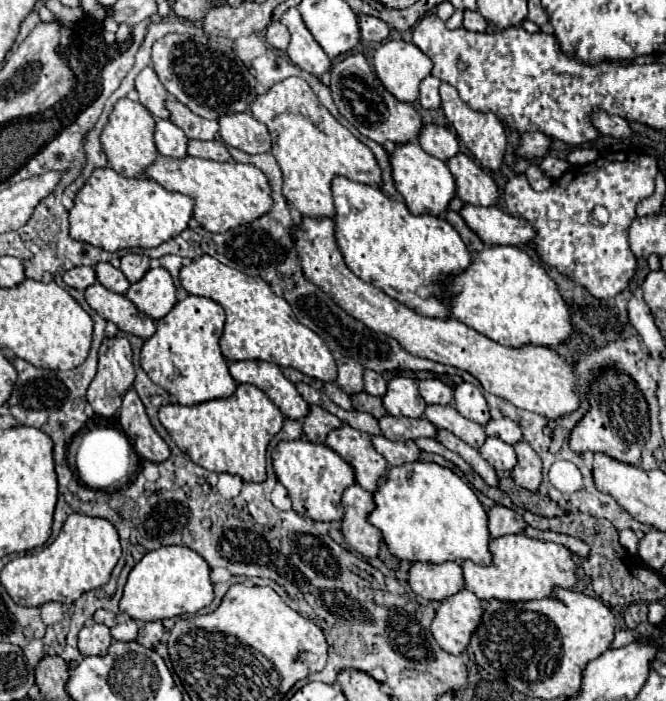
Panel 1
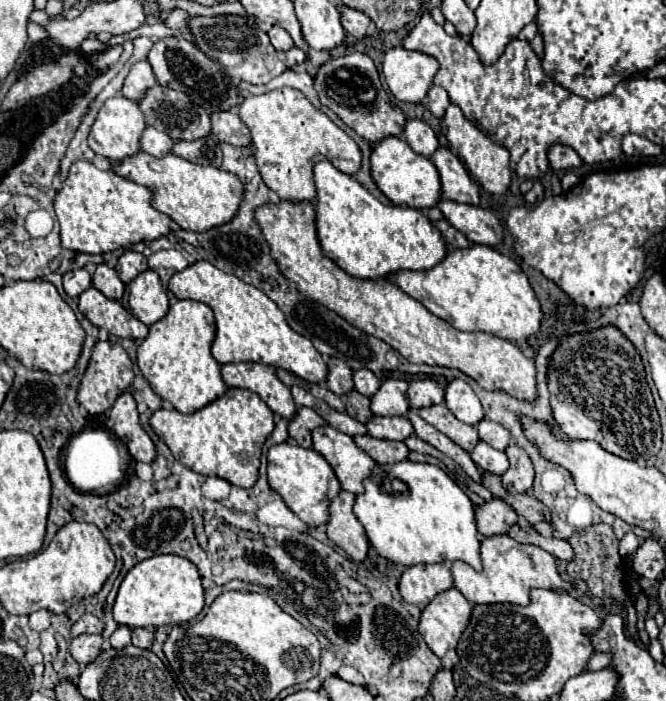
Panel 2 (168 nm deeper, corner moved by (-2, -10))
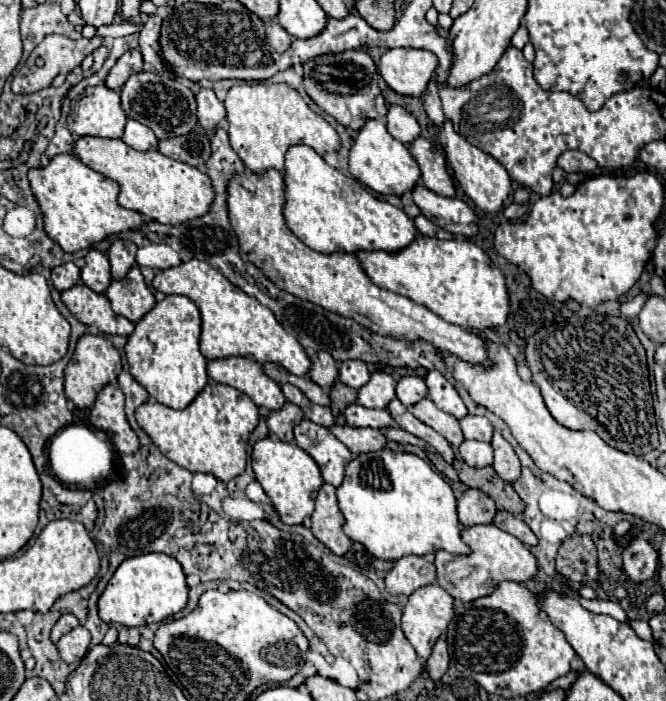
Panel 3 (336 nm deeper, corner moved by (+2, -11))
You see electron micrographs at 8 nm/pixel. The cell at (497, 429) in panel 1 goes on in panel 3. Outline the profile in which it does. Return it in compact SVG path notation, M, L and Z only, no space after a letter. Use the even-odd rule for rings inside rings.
M466 415L464 419L460 419L460 427L462 427L466 439L476 439L476 441L486 441L486 443L492 441L494 427L486 417Z

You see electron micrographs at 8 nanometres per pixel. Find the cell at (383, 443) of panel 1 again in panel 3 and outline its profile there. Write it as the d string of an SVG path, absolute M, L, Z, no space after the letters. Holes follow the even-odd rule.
M334 425L330 427L330 431L354 453L354 455L362 455L362 453L370 453L370 451L380 451L386 447L386 439L384 433L380 429L356 429L356 427L342 427L342 425Z

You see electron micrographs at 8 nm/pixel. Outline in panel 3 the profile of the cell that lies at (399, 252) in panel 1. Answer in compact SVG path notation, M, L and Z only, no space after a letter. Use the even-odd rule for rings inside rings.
M308 145L288 149L284 183L286 223L302 243L318 253L402 251L418 235L414 219L408 219L402 209L376 199L360 181L344 177Z

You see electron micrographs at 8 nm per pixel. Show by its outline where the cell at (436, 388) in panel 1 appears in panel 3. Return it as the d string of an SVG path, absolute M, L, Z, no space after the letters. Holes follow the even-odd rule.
M402 377L396 385L396 397L406 405L412 407L416 405L420 399L428 397L428 387L424 383L422 377Z

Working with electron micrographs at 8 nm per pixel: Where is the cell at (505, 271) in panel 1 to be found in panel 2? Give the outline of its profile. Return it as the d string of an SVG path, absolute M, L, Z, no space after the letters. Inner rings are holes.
M472 244L468 248L448 250L442 262L438 262L432 270L396 270L396 272L390 272L388 278L396 286L400 286L402 292L422 302L432 314L436 314L438 318L446 320L448 324L464 332L490 332L498 338L516 342L516 340L524 340L532 336L540 328L540 320L542 320L540 304L536 302L536 296L532 294L526 274L520 270L520 266L512 258L502 256L490 246Z

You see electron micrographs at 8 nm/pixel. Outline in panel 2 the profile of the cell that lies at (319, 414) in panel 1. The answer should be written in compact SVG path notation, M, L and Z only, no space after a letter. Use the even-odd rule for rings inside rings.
M300 408L296 412L296 416L288 422L288 434L298 442L298 446L302 448L310 448L312 446L312 436L310 432L316 426L324 426L326 422L312 410L312 408Z

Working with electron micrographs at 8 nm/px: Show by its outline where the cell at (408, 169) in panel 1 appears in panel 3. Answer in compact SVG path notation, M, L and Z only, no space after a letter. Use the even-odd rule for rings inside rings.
M372 119L368 121L356 135L352 151L350 151L350 173L364 183L368 189L372 189L378 195L398 195L412 191L420 183L420 167L416 167L416 159L412 159L412 153L406 145L396 141L384 121Z

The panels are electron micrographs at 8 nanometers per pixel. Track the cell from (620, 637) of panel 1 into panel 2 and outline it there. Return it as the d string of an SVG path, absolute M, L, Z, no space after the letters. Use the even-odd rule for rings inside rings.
M592 654L586 664L586 672L596 672L608 666L610 666L610 654Z

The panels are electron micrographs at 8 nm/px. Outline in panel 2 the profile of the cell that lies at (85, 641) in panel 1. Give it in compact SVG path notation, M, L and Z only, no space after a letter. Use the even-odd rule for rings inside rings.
M82 634L76 636L70 644L70 654L78 664L88 664L96 654L102 650L102 636L100 634Z

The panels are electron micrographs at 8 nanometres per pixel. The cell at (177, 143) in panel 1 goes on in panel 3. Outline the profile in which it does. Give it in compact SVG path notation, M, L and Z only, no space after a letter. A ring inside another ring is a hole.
M132 119L126 123L122 141L136 151L154 151L158 147L158 139L152 133L152 129L148 129L142 123L136 123Z

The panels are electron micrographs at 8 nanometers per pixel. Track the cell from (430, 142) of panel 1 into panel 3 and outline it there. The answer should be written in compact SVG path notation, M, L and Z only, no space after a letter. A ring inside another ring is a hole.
M390 105L388 115L386 115L386 127L388 127L390 135L404 145L408 145L408 143L412 143L412 139L420 137L418 121L404 107L398 107L398 105Z

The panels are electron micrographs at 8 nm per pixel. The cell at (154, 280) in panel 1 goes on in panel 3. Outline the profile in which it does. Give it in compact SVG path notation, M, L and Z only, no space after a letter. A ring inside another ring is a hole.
M138 265L128 271L126 279L112 281L104 295L110 299L114 313L130 319L132 323L138 323L156 305L154 293L148 289Z

